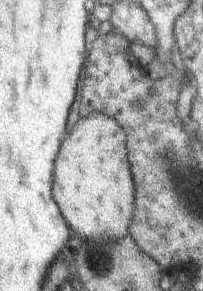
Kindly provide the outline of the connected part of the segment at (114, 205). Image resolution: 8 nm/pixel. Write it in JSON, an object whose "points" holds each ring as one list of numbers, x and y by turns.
{"points":[[103,112,80,117,64,137,52,175,52,197,70,229,105,242,128,235,135,201,133,174,127,159,126,133,113,118]]}

